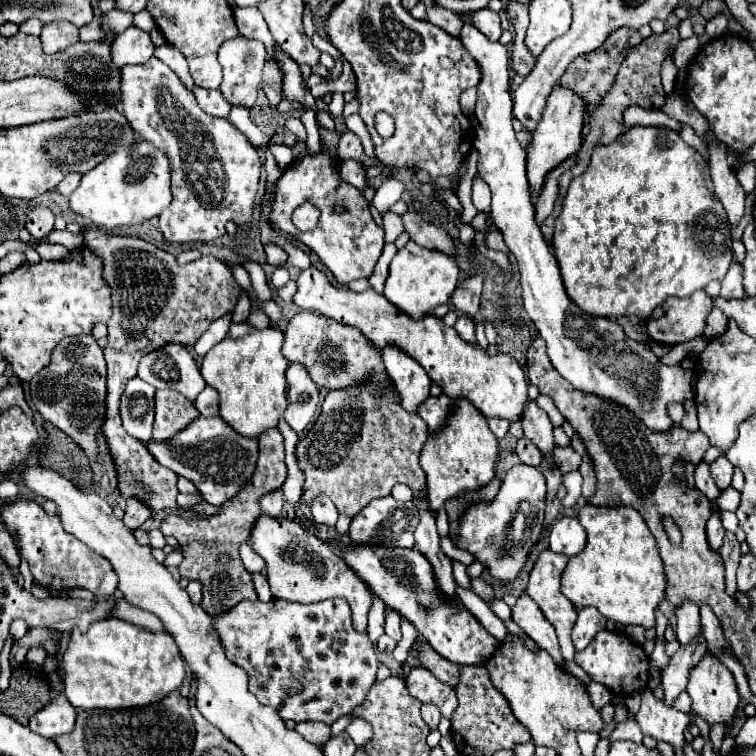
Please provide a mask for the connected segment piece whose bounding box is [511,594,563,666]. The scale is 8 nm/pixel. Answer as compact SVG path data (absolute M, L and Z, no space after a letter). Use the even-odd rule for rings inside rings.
M527 594L519 596L517 604L511 608L511 620L531 640L535 640L535 644L539 648L547 650L559 666L563 666L563 658L561 658L561 652L559 652L559 644L557 644L557 634L555 634L553 626L547 622L547 618L541 614L537 604Z

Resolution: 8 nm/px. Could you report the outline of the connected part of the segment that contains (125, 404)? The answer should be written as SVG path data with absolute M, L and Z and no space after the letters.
M141 378L129 380L123 396L121 396L121 420L123 428L137 440L151 440L155 412L155 388L143 382Z

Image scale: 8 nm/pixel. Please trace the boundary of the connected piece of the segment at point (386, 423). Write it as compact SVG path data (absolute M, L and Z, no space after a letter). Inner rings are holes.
M349 386L349 390L329 390L325 396L321 414L315 426L307 432L307 436L297 444L297 460L305 470L305 500L311 500L319 494L327 494L337 510L347 516L359 514L371 500L389 496L391 488L401 482L413 490L413 500L419 500L425 492L425 474L419 466L419 452L427 440L427 426L417 414L409 414L401 406L401 398L397 398L397 390L389 390L389 394L379 394L373 390L361 390L361 386Z

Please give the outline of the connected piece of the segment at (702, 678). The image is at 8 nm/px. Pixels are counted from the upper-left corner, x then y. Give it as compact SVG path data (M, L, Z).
M709 652L691 670L687 694L693 700L695 714L707 724L729 722L739 704L733 674Z

